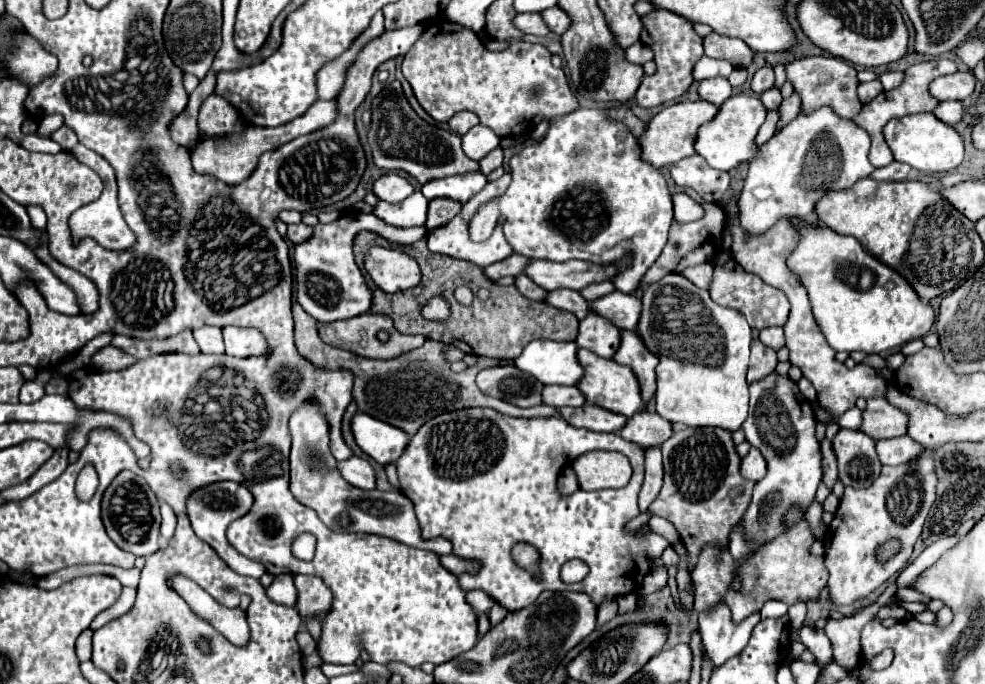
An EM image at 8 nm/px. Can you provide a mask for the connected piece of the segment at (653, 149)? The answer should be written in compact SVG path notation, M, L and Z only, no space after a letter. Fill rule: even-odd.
M698 100L698 102L680 102L680 104L672 104L666 106L664 110L660 110L646 126L646 130L642 132L642 136L638 138L640 142L640 158L648 164L652 164L654 168L662 168L662 166L670 166L686 156L694 154L694 140L696 140L696 130L700 124L712 120L718 112L718 106Z

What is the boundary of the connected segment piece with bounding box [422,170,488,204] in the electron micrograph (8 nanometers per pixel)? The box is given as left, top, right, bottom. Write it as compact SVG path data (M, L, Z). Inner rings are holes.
M476 170L474 174L458 174L458 176L450 176L450 178L442 178L442 180L434 180L422 186L422 194L432 200L432 198L454 198L460 200L462 204L474 196L476 192L480 192L486 186L486 176Z

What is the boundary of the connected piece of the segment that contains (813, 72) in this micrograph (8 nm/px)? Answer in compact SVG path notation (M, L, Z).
M812 56L796 60L786 66L786 76L794 86L794 92L800 96L802 114L814 112L820 106L828 106L840 118L854 118L862 108L862 102L856 96L856 86L858 86L856 70L836 56Z

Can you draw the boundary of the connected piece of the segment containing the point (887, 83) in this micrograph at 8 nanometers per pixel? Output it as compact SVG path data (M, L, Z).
M886 72L878 80L882 82L884 90L892 90L892 88L898 88L902 84L902 78L904 78L904 72Z

